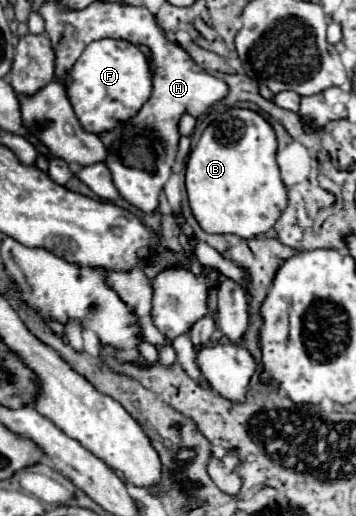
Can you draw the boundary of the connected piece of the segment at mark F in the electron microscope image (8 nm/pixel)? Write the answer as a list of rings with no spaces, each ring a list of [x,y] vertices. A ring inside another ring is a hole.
[[[100,39],[90,43],[70,71],[66,81],[74,115],[88,133],[112,131],[120,121],[130,121],[152,95],[152,71],[144,53],[122,39]]]

